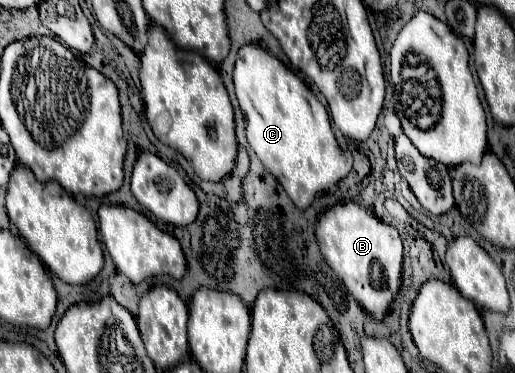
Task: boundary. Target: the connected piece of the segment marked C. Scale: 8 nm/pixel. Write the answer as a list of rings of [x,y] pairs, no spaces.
[[[261,44],[241,46],[233,80],[239,106],[247,120],[247,140],[295,206],[307,208],[319,192],[335,190],[337,182],[351,170],[351,156],[335,142],[327,108],[305,82]]]

